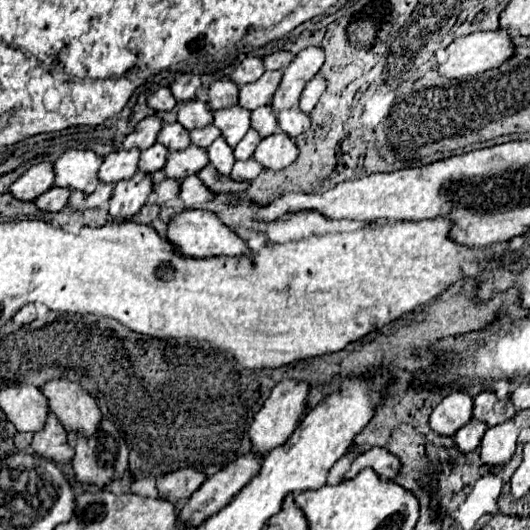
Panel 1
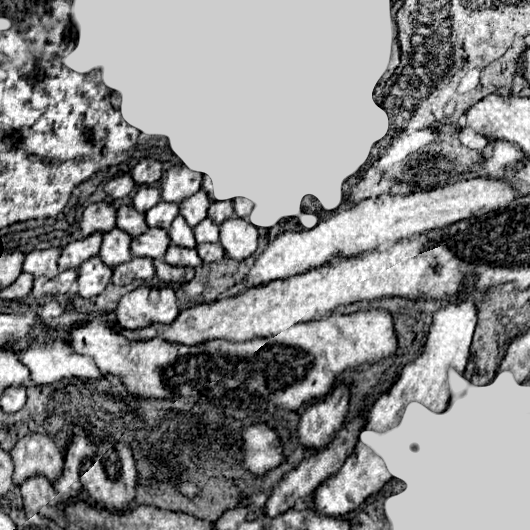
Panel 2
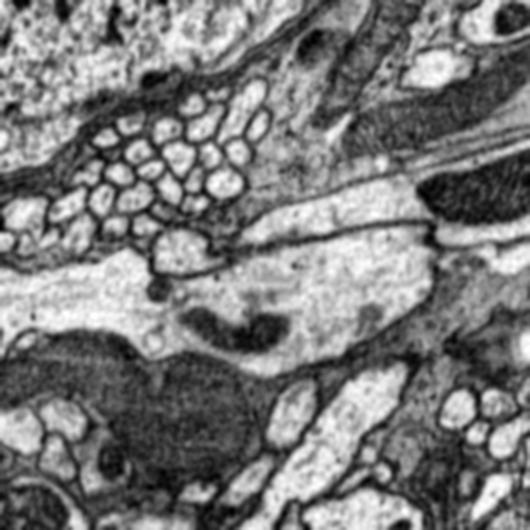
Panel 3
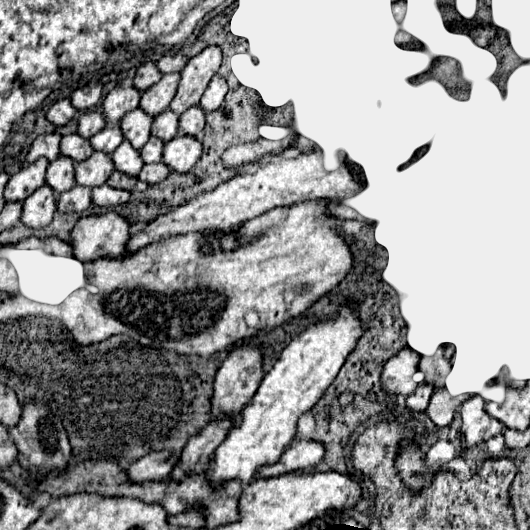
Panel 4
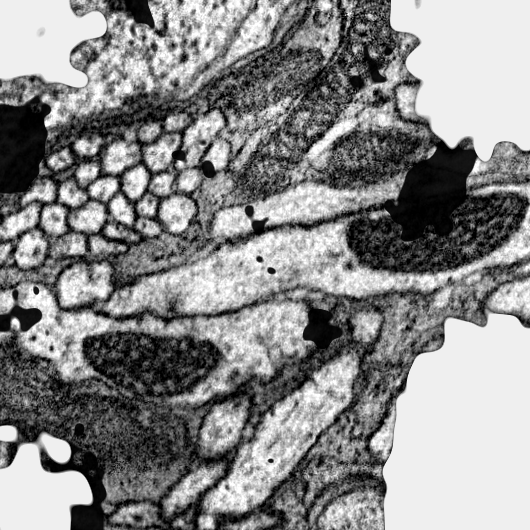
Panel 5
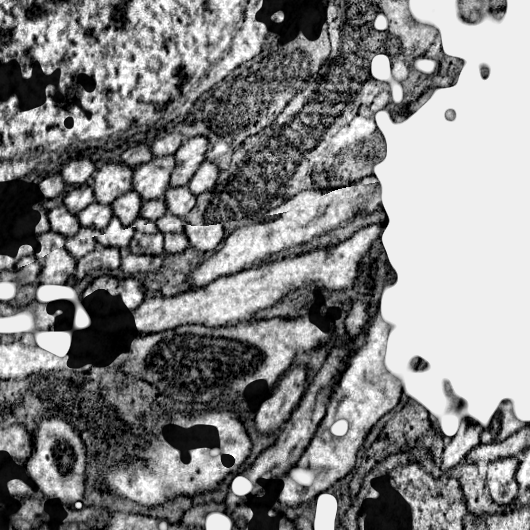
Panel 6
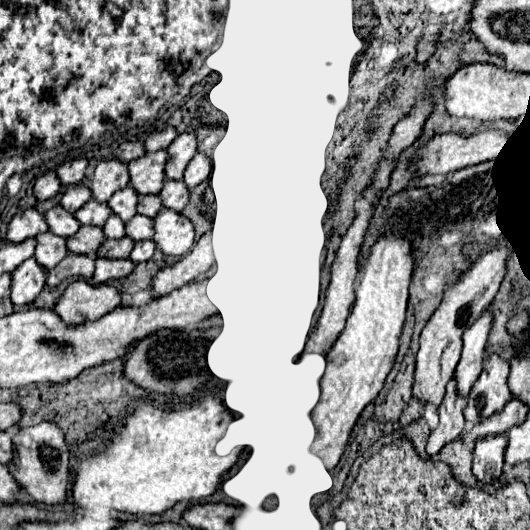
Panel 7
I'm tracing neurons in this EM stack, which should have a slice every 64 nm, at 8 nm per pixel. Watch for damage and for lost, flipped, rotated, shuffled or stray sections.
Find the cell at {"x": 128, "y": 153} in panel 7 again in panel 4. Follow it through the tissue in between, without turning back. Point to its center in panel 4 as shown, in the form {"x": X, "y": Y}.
{"x": 148, "y": 74}

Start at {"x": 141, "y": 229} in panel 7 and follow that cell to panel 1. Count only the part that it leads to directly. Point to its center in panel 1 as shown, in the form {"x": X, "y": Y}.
{"x": 245, "y": 149}

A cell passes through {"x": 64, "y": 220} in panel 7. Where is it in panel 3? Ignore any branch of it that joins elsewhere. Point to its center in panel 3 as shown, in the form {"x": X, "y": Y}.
{"x": 119, "y": 174}

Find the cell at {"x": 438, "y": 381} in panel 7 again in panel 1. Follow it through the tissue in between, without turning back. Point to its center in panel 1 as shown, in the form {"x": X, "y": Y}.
{"x": 456, "y": 410}

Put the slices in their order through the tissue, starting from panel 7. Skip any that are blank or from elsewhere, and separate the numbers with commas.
7, 6, 2, 5, 4, 3, 1

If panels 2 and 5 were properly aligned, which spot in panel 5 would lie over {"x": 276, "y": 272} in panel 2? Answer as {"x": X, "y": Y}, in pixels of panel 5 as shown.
{"x": 209, "y": 253}

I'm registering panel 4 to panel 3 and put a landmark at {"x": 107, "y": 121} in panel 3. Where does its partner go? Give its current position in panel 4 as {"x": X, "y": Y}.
{"x": 66, "y": 90}

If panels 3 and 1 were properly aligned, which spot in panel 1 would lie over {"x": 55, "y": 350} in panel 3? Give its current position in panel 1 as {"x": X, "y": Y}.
{"x": 56, "y": 327}

